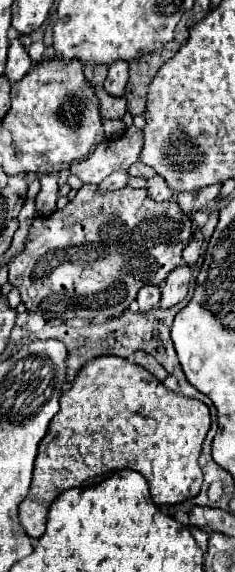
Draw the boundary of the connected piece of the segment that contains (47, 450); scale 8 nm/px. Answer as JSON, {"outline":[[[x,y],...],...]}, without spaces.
{"outline":[[[100,356],[90,360],[86,368],[82,368],[82,372],[76,376],[72,388],[60,396],[60,410],[38,448],[32,488],[20,504],[20,522],[24,524],[26,534],[30,538],[40,538],[44,534],[48,508],[58,494],[70,488],[92,486],[122,468],[136,470],[148,480],[152,500],[158,506],[180,504],[188,498],[198,496],[202,486],[202,468],[198,464],[198,456],[202,452],[202,442],[208,430],[210,410],[204,402],[170,392],[162,382],[154,380],[146,368],[130,364],[124,358]]]}

